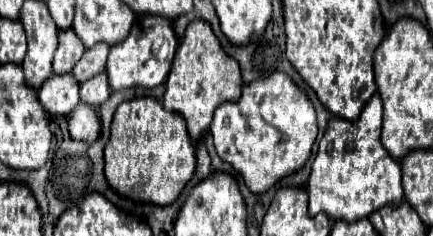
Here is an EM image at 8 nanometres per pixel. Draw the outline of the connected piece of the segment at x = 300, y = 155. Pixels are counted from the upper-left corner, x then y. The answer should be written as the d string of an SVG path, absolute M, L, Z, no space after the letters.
M272 73L270 77L244 85L238 101L222 103L214 111L210 133L220 159L242 175L252 193L264 193L276 181L296 173L306 163L318 125L308 95L286 73Z

